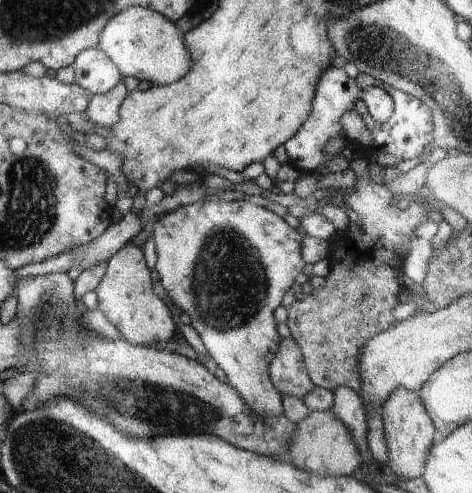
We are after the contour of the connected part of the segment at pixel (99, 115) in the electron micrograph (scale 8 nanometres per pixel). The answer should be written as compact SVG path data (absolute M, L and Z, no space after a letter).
M123 80L103 95L93 95L85 110L85 116L93 123L115 130L120 120L120 107L128 91Z

